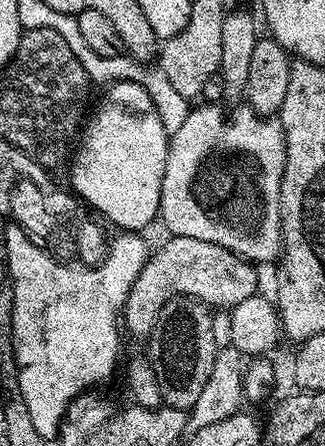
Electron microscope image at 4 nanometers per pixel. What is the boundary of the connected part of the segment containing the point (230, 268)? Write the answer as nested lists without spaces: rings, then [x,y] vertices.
[[[168,236],[165,241],[157,252],[155,249],[149,255],[132,289],[124,297],[122,324],[128,327],[130,335],[141,338],[151,336],[152,327],[168,300],[187,298],[212,310],[231,310],[238,306],[238,302],[246,302],[246,298],[257,295],[257,269],[231,247],[181,236]]]

